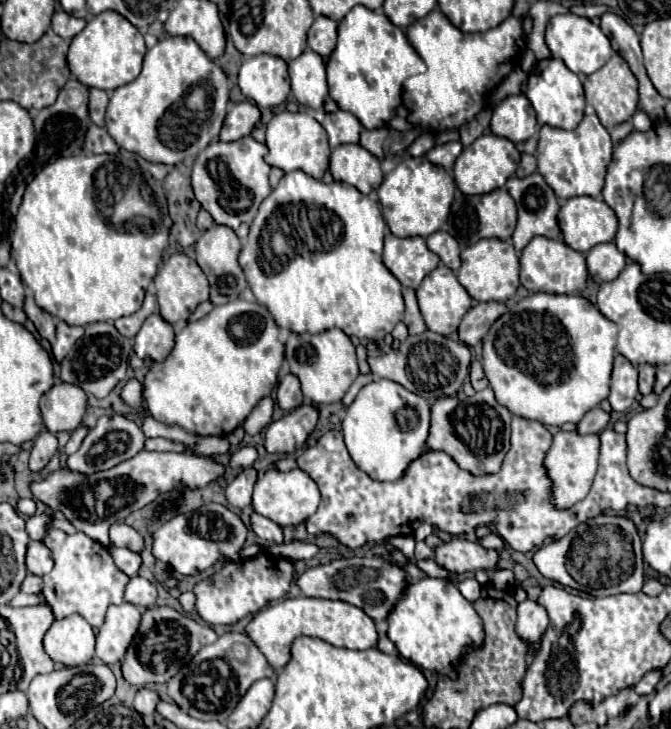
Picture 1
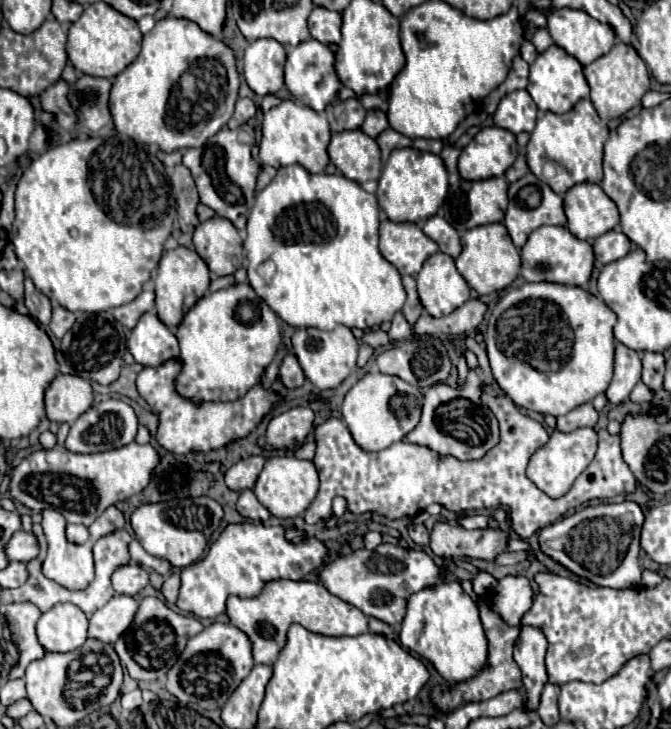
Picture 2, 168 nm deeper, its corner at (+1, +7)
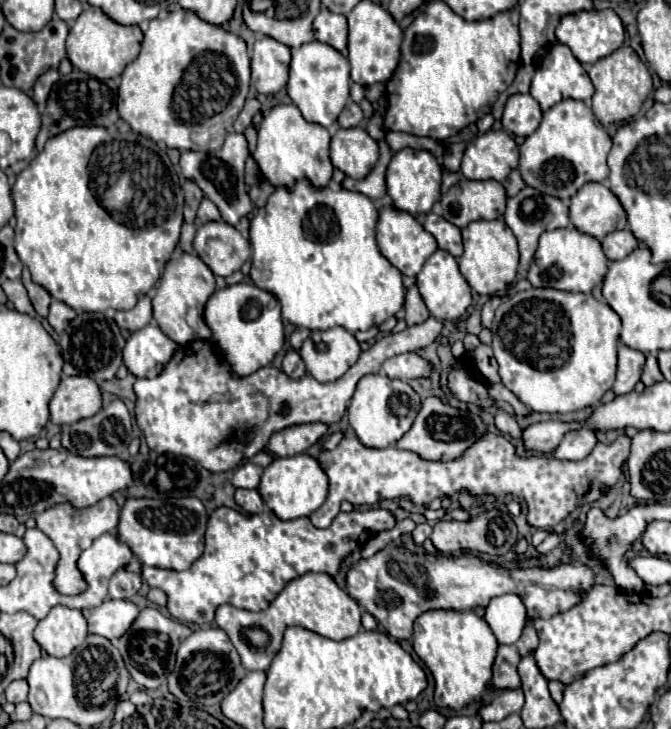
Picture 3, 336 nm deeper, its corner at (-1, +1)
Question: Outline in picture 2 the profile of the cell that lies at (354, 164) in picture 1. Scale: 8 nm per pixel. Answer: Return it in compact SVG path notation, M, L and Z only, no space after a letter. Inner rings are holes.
M346 130L332 134L328 156L330 162L346 178L358 184L378 180L378 176L382 174L380 148L376 140L366 136L362 130Z

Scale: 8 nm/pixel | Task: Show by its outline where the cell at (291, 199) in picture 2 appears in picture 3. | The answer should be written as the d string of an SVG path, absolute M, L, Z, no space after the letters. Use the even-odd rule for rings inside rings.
M308 180L296 182L292 192L276 188L268 204L254 214L250 224L250 244L254 250L250 276L258 288L268 290L278 298L282 318L300 328L328 330L342 326L348 332L358 332L380 326L404 304L405 287L400 270L396 270L378 250L374 238L376 220L378 210L372 200L360 192L346 188L316 190ZM262 270L270 274L268 280L264 280Z

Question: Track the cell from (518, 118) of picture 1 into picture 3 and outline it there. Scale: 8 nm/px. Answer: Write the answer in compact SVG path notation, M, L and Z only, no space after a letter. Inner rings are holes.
M512 94L506 102L502 126L514 136L530 136L542 120L540 104L530 94Z

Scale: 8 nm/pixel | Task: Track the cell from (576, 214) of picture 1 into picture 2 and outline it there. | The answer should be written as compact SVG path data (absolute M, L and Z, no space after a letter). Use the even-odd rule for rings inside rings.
M576 184L564 196L568 230L580 240L594 240L620 222L616 204L598 184Z

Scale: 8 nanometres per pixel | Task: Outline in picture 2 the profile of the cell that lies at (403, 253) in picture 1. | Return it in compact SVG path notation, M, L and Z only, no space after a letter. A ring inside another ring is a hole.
M382 220L380 252L398 268L400 274L416 276L422 264L438 252L438 244L434 244L434 240L430 240L418 224L394 224L390 220Z

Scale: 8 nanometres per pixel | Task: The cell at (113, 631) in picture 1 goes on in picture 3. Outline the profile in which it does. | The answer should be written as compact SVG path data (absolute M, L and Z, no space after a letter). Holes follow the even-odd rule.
M104 600L100 606L90 610L88 632L118 640L138 616L138 606L130 600Z

